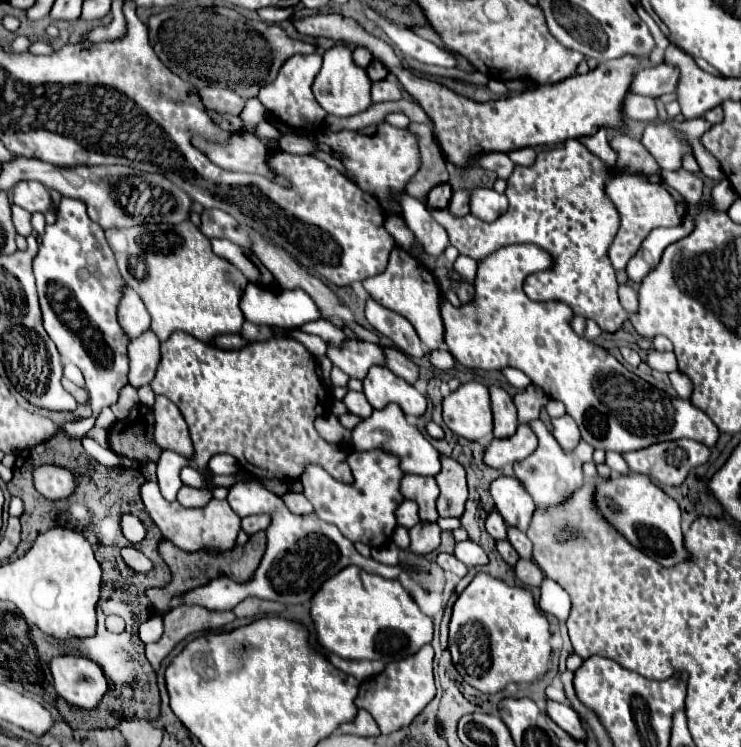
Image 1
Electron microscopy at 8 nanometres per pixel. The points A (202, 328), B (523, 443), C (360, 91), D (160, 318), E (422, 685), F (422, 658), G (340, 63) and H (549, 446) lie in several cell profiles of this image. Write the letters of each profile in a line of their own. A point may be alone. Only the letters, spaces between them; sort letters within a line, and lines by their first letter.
A D
B
C G
E F
H

